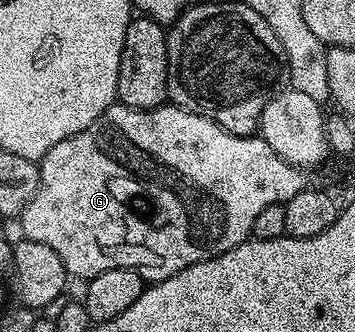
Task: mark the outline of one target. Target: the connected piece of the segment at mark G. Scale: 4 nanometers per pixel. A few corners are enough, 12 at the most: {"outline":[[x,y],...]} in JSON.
{"outline":[[166,104],[108,106],[19,215],[82,280],[250,241],[306,171]]}

